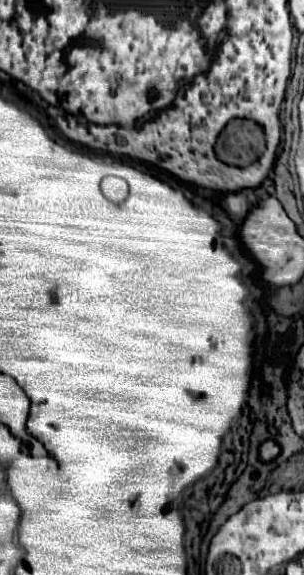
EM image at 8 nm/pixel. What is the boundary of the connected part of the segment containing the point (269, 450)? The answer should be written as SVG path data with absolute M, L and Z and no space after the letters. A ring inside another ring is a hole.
M272 440L260 444L260 460L262 460L262 462L270 462L272 458L278 456L278 452L280 452L280 448L278 448L278 444L272 442Z

